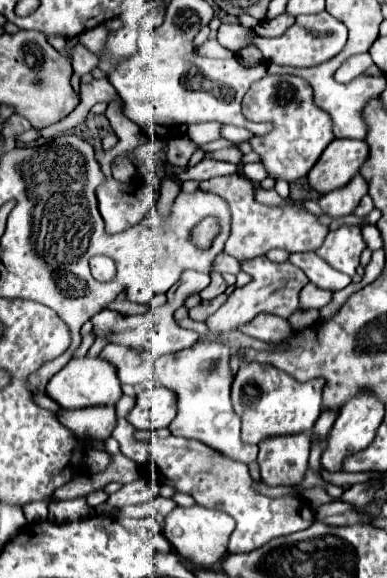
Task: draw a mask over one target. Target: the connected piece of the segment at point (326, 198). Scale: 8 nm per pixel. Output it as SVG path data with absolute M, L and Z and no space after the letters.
M355 174L355 178L351 178L351 182L347 182L343 188L323 194L319 204L331 218L347 216L355 210L355 206L365 194L367 194L367 182L361 174Z

